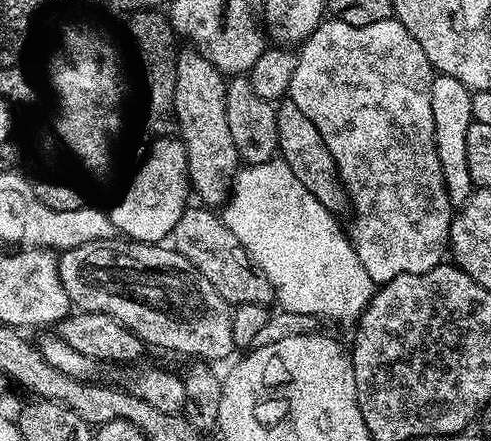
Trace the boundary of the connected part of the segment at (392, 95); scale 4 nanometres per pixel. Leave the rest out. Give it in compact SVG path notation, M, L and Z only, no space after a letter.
M336 18L322 19L321 25L305 39L297 52L295 74L291 78L287 96L311 122L315 122L315 130L323 134L323 142L327 142L327 150L331 150L331 158L335 158L335 166L341 175L341 185L349 196L351 213L353 212L353 229L347 235L352 241L359 262L363 262L363 270L371 274L374 285L380 286L399 278L403 274L424 274L436 264L446 259L449 247L449 227L453 224L455 206L449 201L447 186L443 182L443 166L439 166L439 150L435 142L435 118L431 115L431 86L434 70L431 62L427 62L427 54L423 54L423 46L411 38L411 34L395 18L383 22L371 22L371 26L351 26Z

